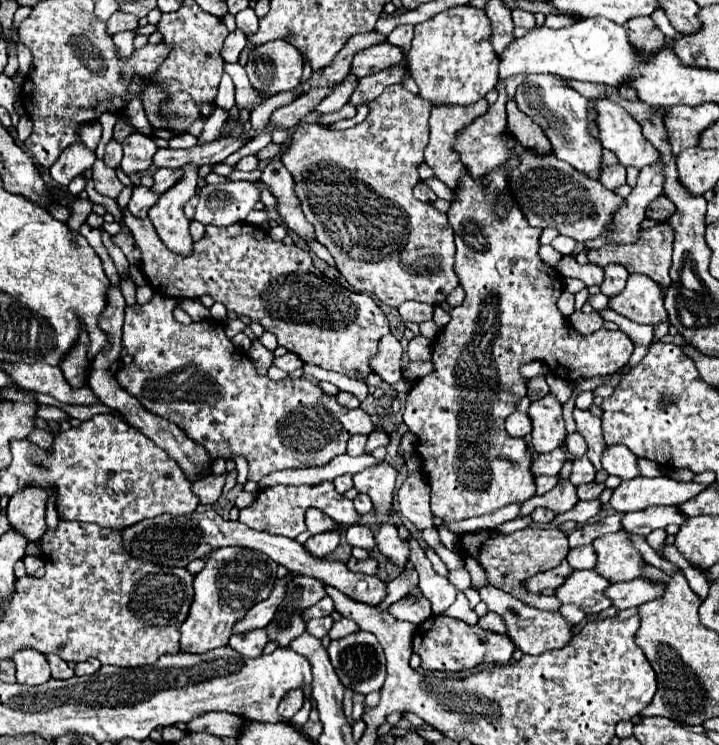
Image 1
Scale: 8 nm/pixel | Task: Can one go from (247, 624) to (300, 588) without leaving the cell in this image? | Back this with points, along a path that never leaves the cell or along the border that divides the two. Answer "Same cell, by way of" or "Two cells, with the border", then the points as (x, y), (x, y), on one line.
Two cells, with the border (266, 627), (274, 619), (277, 609), (286, 597), (287, 587), (297, 575)

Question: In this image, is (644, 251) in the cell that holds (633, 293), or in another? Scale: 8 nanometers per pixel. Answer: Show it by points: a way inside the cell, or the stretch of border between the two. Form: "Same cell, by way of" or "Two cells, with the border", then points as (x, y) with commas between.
Two cells, with the border (629, 275), (646, 275), (648, 276), (648, 278), (654, 280), (654, 282), (656, 282), (656, 284), (658, 284), (658, 286), (661, 289), (665, 290)

